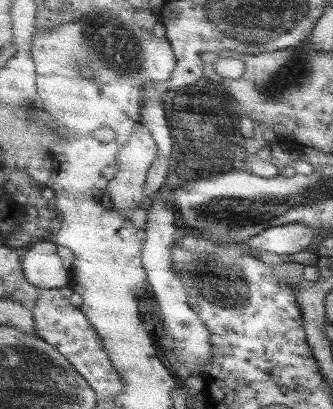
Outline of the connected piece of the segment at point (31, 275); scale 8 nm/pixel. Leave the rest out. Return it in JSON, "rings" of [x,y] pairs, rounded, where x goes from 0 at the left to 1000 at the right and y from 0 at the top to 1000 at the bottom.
{"rings":[[[135,584],[69,621],[72,663],[84,687],[120,707],[207,702],[210,663],[195,658],[165,584]]]}

